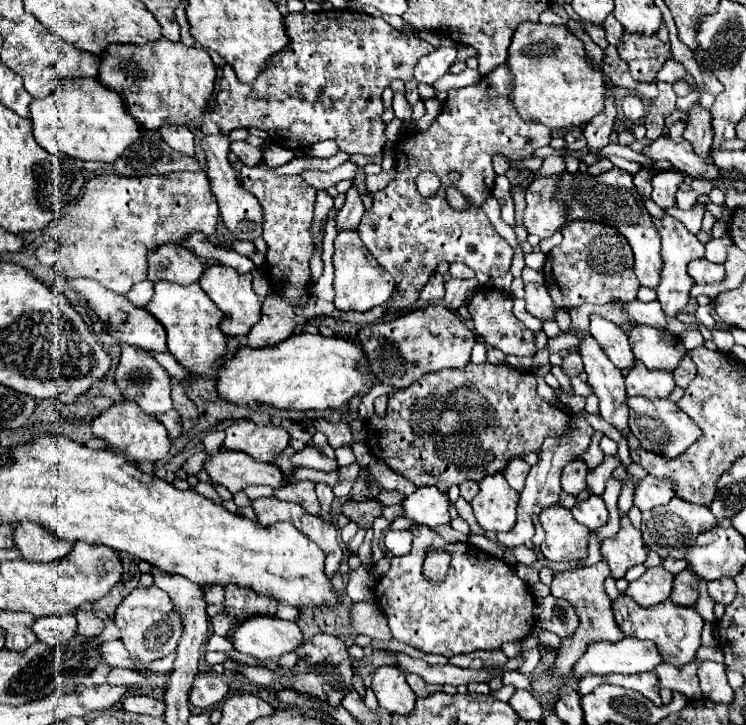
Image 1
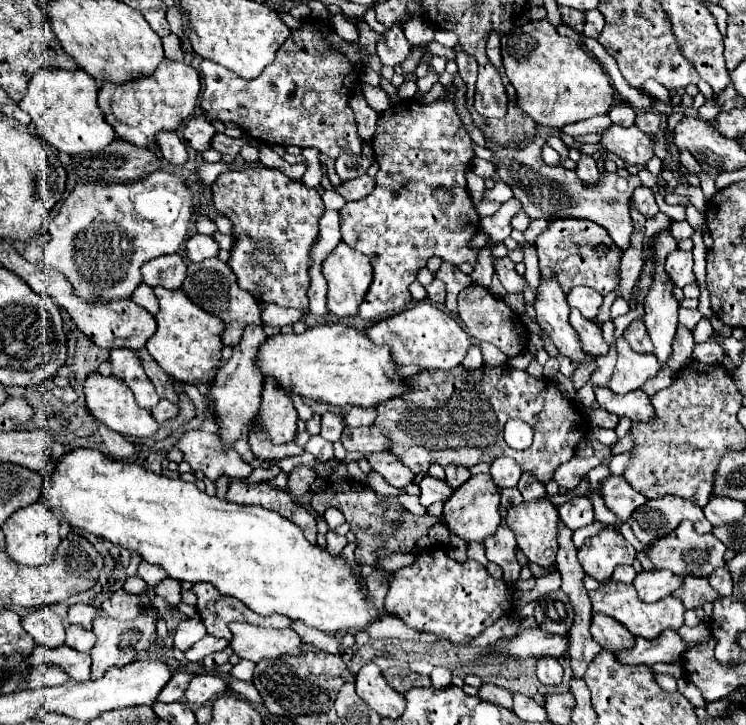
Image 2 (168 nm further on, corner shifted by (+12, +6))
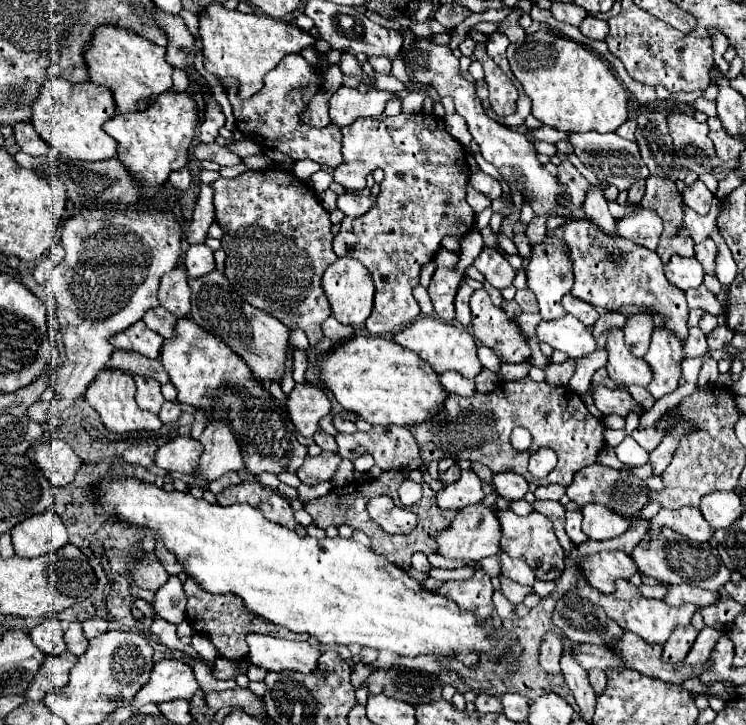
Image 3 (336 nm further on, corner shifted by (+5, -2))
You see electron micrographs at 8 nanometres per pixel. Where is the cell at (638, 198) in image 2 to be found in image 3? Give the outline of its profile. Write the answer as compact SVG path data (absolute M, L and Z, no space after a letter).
M639 209L637 213L617 221L617 231L623 239L629 239L635 245L655 251L663 225L659 217L655 217L655 213L647 213L647 209Z

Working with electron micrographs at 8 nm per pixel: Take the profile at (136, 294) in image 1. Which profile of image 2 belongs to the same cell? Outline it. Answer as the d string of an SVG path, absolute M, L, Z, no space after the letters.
M140 283L140 285L136 287L136 291L132 293L132 301L134 301L136 305L144 307L146 311L150 311L152 315L158 311L158 303L156 303L156 297L154 297L154 293L152 293L152 287L146 287L144 283Z

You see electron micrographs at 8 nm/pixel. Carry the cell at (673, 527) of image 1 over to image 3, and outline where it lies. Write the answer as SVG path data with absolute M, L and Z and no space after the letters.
M681 507L677 511L661 509L651 519L651 535L657 535L663 525L667 525L667 527L679 531L681 535L685 535L693 541L699 541L699 543L709 541L709 537L713 537L713 533L715 533L715 529L711 525L707 525L703 515L695 507Z

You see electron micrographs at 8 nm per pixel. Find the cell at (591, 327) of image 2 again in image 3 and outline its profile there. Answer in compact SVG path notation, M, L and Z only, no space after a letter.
M565 315L555 321L541 321L535 331L541 343L565 351L573 359L593 353L597 345L591 331L571 315Z

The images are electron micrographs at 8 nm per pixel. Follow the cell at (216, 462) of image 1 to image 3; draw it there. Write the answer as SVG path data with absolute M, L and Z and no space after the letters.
M179 435L157 449L155 465L169 473L189 475L195 469L201 453L203 453L203 445L199 441L195 441L189 435Z

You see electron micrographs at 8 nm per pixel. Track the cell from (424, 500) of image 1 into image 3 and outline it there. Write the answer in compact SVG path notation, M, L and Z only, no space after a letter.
M465 469L461 479L453 485L447 485L443 491L437 493L439 507L443 509L463 509L467 505L479 503L485 497L481 479L473 469Z

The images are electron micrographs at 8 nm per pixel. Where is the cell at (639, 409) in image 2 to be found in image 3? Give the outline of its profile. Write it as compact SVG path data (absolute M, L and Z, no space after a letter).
M591 385L591 395L595 401L595 407L603 413L603 415L621 415L627 417L629 409L641 411L641 407L631 399L629 391L623 387L619 389L609 389L605 385Z

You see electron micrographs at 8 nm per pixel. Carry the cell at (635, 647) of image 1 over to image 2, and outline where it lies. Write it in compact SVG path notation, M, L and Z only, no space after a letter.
M664 633L656 641L636 637L632 649L622 649L616 655L616 661L622 665L654 665L654 663L678 663L684 655L686 643L678 633Z

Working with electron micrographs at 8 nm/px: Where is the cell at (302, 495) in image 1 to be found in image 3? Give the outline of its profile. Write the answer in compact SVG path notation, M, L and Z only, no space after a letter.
M323 451L317 457L307 457L305 463L299 467L297 477L305 485L315 485L319 481L329 481L335 475L339 463L341 463L341 457L337 453Z

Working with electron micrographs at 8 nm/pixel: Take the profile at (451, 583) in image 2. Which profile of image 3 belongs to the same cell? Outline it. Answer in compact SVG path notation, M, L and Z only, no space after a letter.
M477 571L467 581L445 581L441 589L435 593L441 593L449 599L453 599L461 609L475 611L479 621L485 621L493 615L493 585L489 581L489 575L485 571Z

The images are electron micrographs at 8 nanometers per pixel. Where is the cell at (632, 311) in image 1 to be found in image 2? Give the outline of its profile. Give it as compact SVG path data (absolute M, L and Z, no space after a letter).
M574 287L568 293L568 305L580 309L586 319L596 319L602 307L602 295L590 287Z

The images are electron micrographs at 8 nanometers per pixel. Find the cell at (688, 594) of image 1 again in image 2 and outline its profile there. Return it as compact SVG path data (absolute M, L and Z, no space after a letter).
M684 577L682 587L676 589L672 595L678 597L686 609L694 609L698 605L704 605L706 601L718 599L714 589L708 585L708 579L704 577Z

